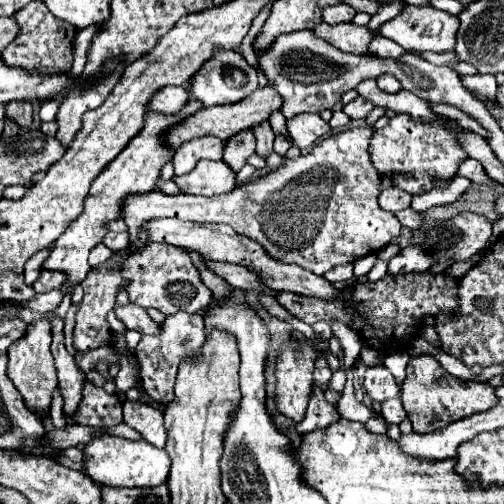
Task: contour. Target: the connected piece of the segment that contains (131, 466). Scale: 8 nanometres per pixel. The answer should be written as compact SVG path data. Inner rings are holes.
M100 436L84 448L84 474L100 486L124 486L124 488L150 488L168 480L170 456L146 440L126 440L116 436Z

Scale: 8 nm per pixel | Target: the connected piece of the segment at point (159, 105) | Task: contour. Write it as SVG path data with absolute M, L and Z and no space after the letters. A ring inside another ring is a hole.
M166 86L154 94L150 102L150 110L160 114L172 114L172 112L180 112L184 104L188 104L186 86Z

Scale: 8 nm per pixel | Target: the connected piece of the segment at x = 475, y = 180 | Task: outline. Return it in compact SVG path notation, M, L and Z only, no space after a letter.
M468 158L468 160L460 166L458 174L464 176L464 178L468 178L472 184L490 184L490 182L492 182L490 176L484 172L482 164L480 164L478 160L472 160L472 158Z

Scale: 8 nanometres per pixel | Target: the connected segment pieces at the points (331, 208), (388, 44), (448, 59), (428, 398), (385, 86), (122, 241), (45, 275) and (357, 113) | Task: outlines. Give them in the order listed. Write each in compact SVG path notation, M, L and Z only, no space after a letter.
M362 126L356 130L342 130L338 134L328 136L320 144L316 144L310 154L302 154L296 160L286 160L278 170L268 172L260 178L252 178L246 184L236 186L228 194L220 196L190 196L190 194L178 194L178 196L166 196L162 192L148 192L148 194L136 194L128 196L122 206L122 220L126 222L130 234L129 243L136 251L142 250L146 243L142 243L138 237L139 228L154 218L180 218L188 222L216 222L216 224L228 224L238 234L248 236L256 240L274 260L280 260L284 264L298 264L314 274L324 274L332 270L338 264L352 264L358 258L378 252L386 244L390 244L394 238L400 236L400 222L392 212L386 212L378 206L378 194L382 190L382 180L376 168L372 166L368 158L368 146L370 138L374 134L372 126Z
M372 40L368 54L378 56L378 58L398 58L398 56L402 56L404 52L402 52L402 48L400 48L396 42L392 42L392 40Z
M422 52L420 56L424 56L424 60L428 60L428 62L432 62L432 64L438 64L438 66L454 66L454 64L458 62L454 52L442 52L442 54L436 54L436 52Z
M428 354L410 358L408 368L406 368L406 378L400 388L402 388L400 398L402 398L404 410L414 426L414 432L418 434L428 434L460 418L486 412L498 402L492 386L488 386L486 382L466 382L466 390L464 390L464 380L448 374L440 366L440 362Z
M392 74L378 76L378 86L380 86L384 92L390 92L390 94L394 94L394 92L400 92L400 90L402 90L400 82L398 82Z
M108 232L108 236L102 240L104 246L108 246L112 252L118 252L122 248L128 246L128 232L122 232L122 234L116 234L116 232Z
M42 270L38 280L32 284L32 288L36 292L48 292L48 290L54 290L58 288L62 282L66 280L66 276L62 272L48 272L48 270Z
M358 96L356 100L352 100L352 102L348 102L348 104L344 104L344 112L352 118L352 120L362 120L362 118L366 118L368 116L368 112L374 108L374 104L372 102L368 102L368 100L364 100L362 96Z

